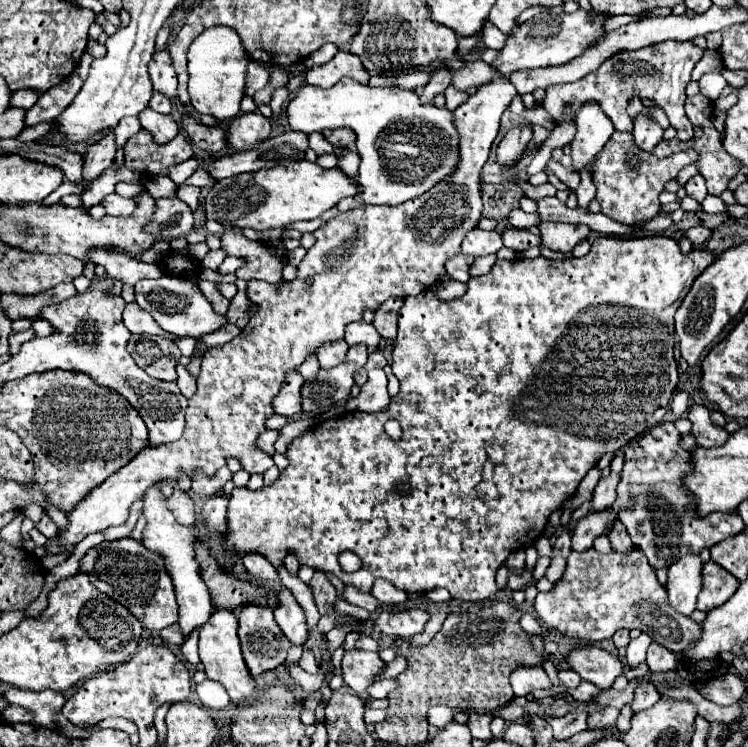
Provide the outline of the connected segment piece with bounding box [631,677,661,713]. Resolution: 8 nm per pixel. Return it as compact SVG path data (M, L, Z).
M639 677L635 681L639 681L639 687L635 691L635 699L633 699L633 705L631 705L633 713L647 709L647 707L655 705L661 699L661 695L655 691L655 687L649 683L647 677Z

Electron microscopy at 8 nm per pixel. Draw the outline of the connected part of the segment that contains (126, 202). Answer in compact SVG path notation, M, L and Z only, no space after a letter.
M111 193L111 195L107 195L107 197L101 201L101 205L105 207L107 215L119 217L119 215L129 215L129 213L133 213L135 199L125 199L125 197L119 197L117 193Z

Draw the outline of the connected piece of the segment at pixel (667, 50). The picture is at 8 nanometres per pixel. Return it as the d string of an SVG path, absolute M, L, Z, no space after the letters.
M665 41L637 51L619 51L609 59L605 59L597 71L589 73L581 81L547 87L543 109L555 119L555 123L561 123L565 111L577 115L585 103L595 101L603 109L603 113L613 121L617 131L631 131L633 121L627 114L627 105L631 97L645 97L667 113L671 127L677 131L677 139L689 141L693 139L693 125L689 123L683 109L687 99L685 87L691 81L691 71L701 57L703 51L695 47L691 41L675 41L675 43Z

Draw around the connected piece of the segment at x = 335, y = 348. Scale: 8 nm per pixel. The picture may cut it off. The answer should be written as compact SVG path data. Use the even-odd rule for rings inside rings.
M341 341L341 343L329 343L325 347L321 347L321 351L317 351L317 359L321 363L321 369L333 369L337 367L347 355L347 343Z

